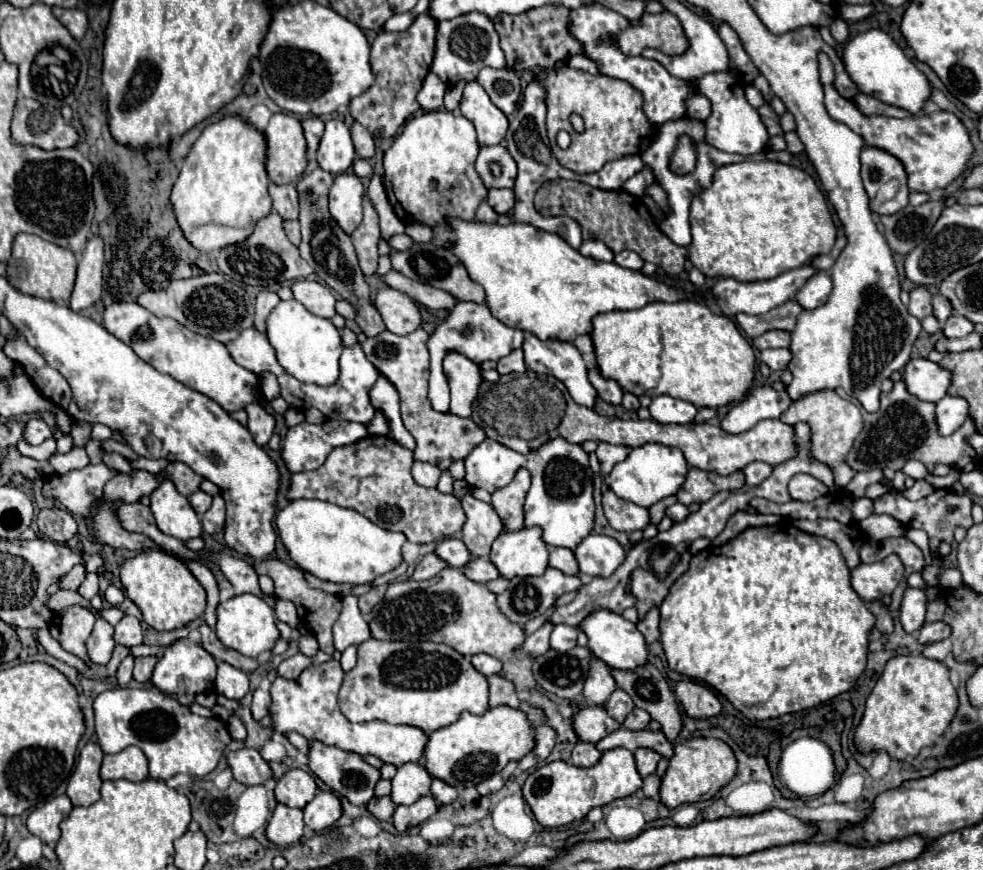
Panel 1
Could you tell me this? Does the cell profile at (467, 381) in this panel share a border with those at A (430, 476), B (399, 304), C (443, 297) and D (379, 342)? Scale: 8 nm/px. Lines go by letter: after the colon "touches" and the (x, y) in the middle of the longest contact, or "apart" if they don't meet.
A: apart
B: apart
C: apart
D: touches (459, 415)

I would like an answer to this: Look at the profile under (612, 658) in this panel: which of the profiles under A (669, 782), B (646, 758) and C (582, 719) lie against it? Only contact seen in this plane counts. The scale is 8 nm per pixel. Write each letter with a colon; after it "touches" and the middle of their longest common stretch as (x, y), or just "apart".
A: apart
B: apart
C: apart

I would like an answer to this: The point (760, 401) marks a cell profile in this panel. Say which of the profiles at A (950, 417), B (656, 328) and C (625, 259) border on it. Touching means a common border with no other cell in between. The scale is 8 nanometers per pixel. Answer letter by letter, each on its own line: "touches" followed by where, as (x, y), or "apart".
A: apart
B: touches (741, 399)
C: apart

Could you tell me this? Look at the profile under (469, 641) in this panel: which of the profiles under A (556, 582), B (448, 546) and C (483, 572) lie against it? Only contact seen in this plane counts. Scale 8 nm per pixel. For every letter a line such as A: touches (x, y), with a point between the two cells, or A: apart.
A: touches (506, 615)
B: touches (454, 567)
C: touches (470, 578)

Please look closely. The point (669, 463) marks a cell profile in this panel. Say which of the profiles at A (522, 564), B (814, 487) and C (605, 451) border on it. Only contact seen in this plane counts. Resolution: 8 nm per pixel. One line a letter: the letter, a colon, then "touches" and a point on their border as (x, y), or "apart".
A: apart
B: apart
C: touches (617, 463)

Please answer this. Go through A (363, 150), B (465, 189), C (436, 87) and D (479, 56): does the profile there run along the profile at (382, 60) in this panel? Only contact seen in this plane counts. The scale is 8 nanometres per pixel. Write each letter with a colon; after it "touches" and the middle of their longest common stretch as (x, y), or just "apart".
A: touches (364, 127)
B: touches (403, 124)
C: touches (418, 92)
D: touches (435, 45)

